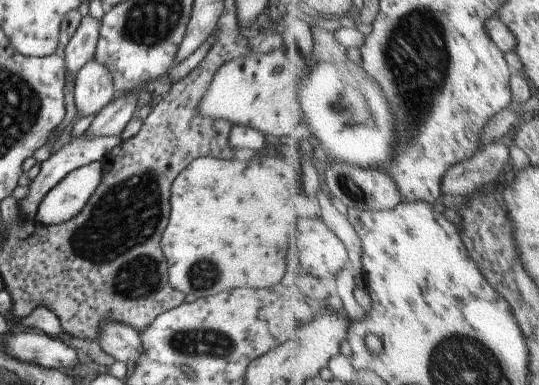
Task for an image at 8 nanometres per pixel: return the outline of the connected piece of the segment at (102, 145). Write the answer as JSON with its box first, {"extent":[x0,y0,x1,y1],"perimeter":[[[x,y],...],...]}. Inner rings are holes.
{"extent":[19,134,120,220],"perimeter":[[[83,134],[80,135],[80,137],[74,137],[74,139],[72,139],[70,143],[66,143],[62,149],[58,149],[54,155],[41,163],[40,173],[38,173],[38,176],[29,185],[30,192],[28,193],[28,197],[19,201],[21,216],[34,220],[42,199],[56,187],[64,177],[67,177],[72,171],[80,167],[88,166],[95,162],[102,162],[102,160],[119,145],[120,141],[120,138],[111,136],[88,138],[86,134]]]}

